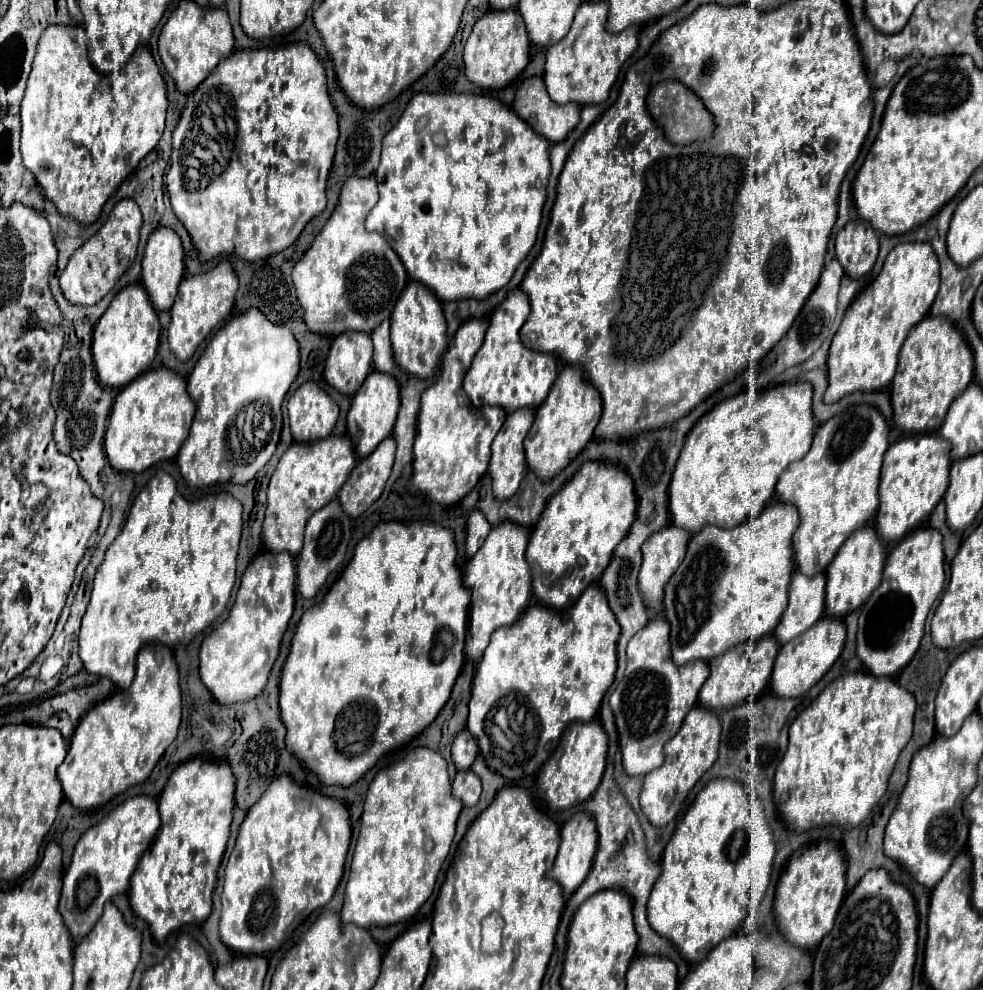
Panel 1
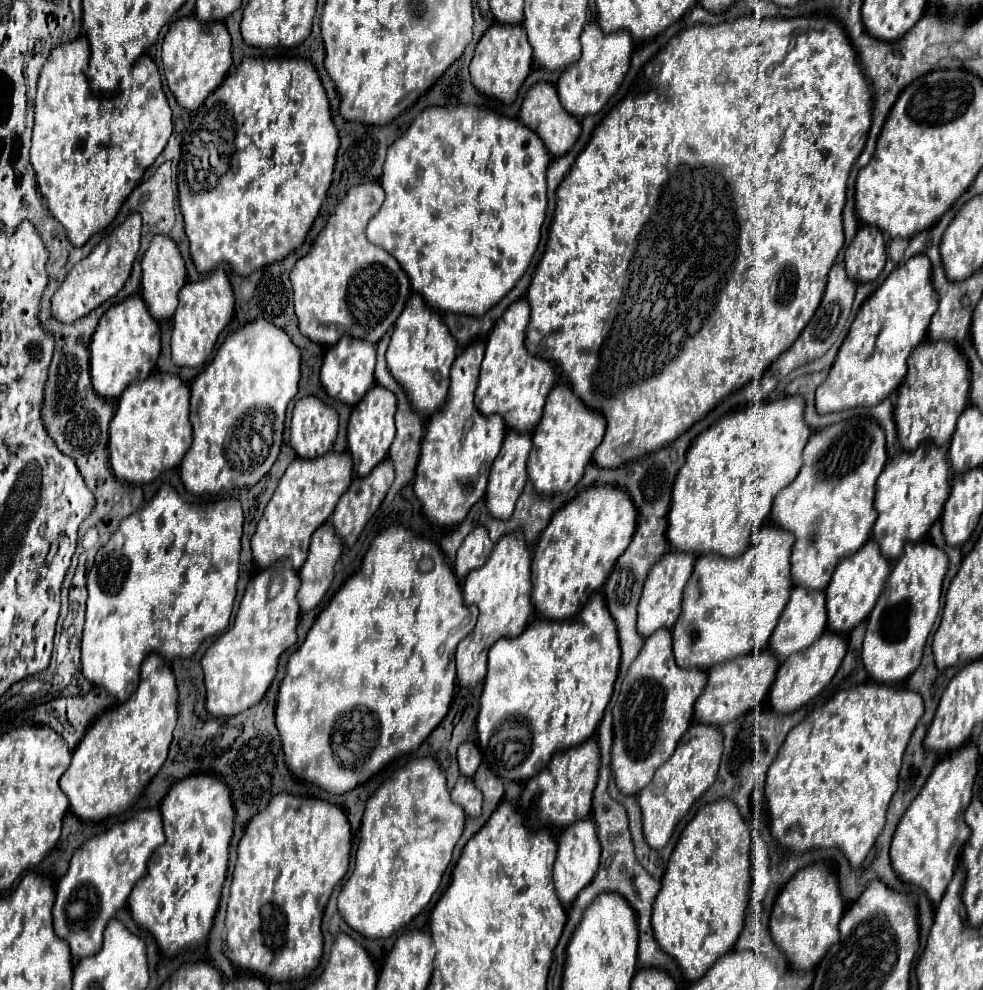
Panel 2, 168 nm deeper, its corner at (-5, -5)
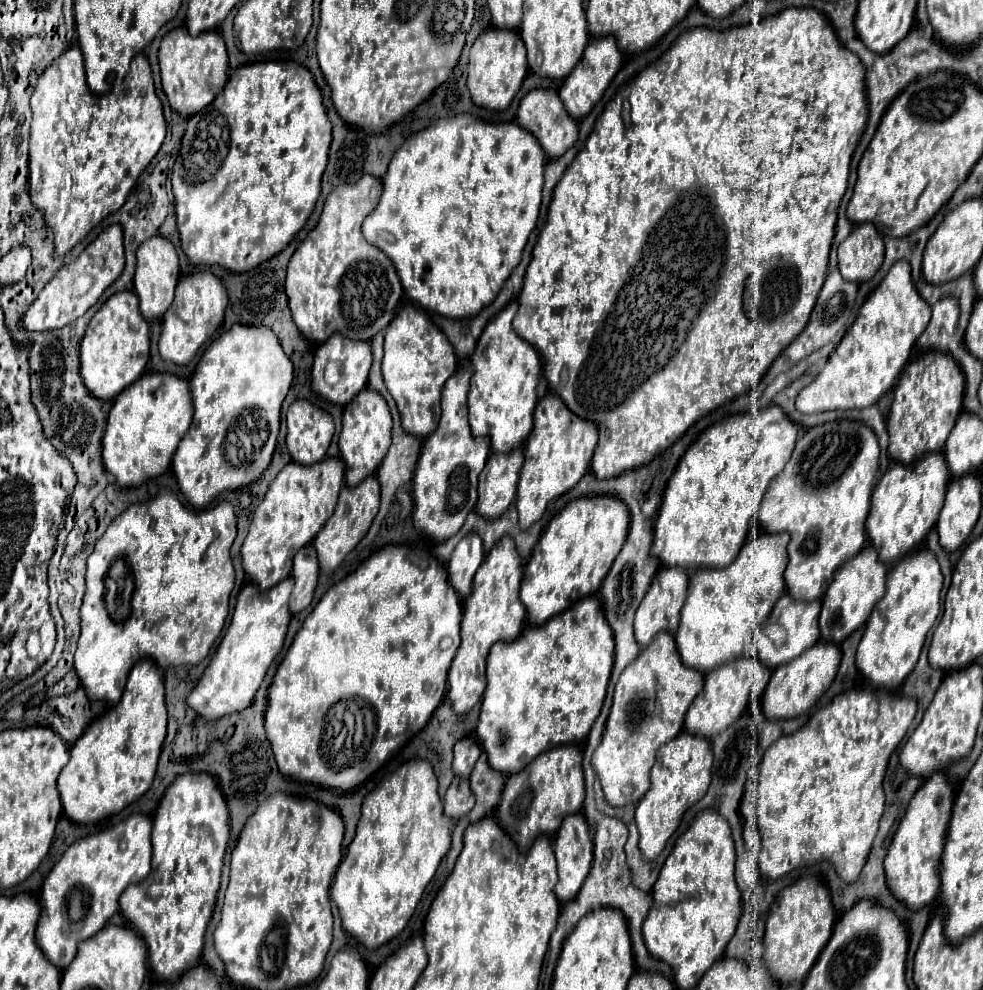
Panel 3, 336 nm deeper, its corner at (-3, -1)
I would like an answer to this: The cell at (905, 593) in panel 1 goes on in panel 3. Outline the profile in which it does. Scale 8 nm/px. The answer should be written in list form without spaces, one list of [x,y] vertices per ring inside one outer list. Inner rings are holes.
[[[929,549],[909,553],[889,571],[885,595],[871,611],[863,639],[857,647],[857,661],[855,661],[857,669],[865,675],[865,679],[871,683],[875,691],[901,687],[905,677],[917,665],[927,631],[933,627],[939,615],[941,587],[943,575],[939,571],[937,559]],[[887,623],[895,623],[895,629],[887,627]]]

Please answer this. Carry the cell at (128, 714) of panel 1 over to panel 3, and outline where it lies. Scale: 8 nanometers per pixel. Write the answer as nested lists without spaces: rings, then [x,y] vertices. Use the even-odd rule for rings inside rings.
[[[143,659],[135,663],[135,667],[131,669],[121,701],[109,713],[95,719],[95,723],[91,723],[87,731],[71,747],[71,759],[57,779],[57,789],[61,793],[65,815],[75,823],[95,823],[113,813],[119,813],[129,803],[137,801],[153,783],[165,733],[167,733],[167,707],[165,707],[163,675],[155,665],[155,661]]]

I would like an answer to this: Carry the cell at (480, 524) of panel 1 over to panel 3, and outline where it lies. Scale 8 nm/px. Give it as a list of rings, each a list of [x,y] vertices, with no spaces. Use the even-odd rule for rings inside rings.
[[[477,533],[465,535],[459,541],[459,545],[455,547],[449,567],[447,567],[447,573],[449,573],[451,585],[459,593],[461,601],[465,601],[465,597],[471,593],[473,577],[483,561],[483,557],[485,557],[485,551],[483,551],[481,537]]]

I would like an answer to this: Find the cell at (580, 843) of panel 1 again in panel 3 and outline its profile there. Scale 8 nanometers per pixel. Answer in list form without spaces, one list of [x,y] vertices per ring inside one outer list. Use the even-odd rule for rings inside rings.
[[[581,813],[569,815],[563,821],[563,827],[557,831],[553,849],[555,849],[557,873],[559,873],[559,881],[553,891],[557,899],[565,903],[577,895],[593,861],[591,833]]]

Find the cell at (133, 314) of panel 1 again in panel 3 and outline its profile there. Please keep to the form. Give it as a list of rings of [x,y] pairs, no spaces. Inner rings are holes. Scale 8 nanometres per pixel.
[[[133,291],[115,293],[89,321],[81,339],[81,377],[95,399],[113,401],[125,387],[141,377],[149,361],[149,327],[139,311]]]

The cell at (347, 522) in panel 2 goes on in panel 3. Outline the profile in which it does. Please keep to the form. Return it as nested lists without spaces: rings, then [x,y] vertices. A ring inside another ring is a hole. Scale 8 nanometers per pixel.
[[[377,475],[367,477],[365,481],[361,481],[353,489],[349,489],[349,487],[343,487],[341,489],[339,501],[337,501],[337,507],[335,507],[335,513],[329,517],[329,521],[325,523],[325,527],[317,533],[317,537],[313,541],[315,551],[317,551],[321,573],[329,573],[329,571],[333,571],[333,569],[337,569],[341,565],[341,561],[345,559],[345,555],[369,531],[369,527],[371,527],[377,511],[379,511],[379,481],[377,481]]]

